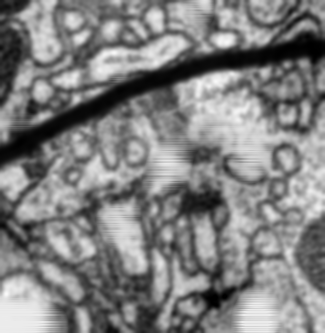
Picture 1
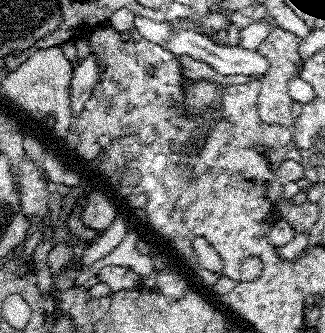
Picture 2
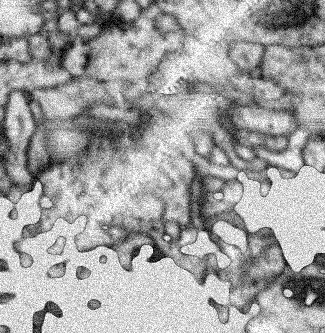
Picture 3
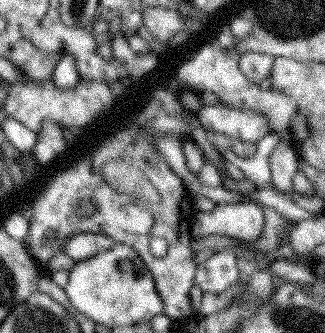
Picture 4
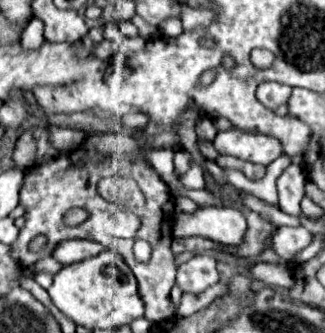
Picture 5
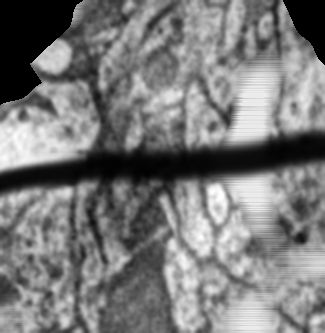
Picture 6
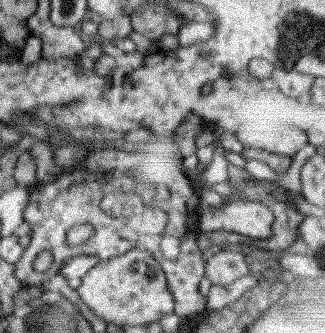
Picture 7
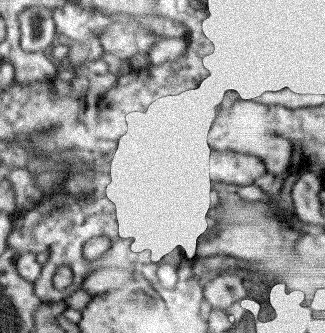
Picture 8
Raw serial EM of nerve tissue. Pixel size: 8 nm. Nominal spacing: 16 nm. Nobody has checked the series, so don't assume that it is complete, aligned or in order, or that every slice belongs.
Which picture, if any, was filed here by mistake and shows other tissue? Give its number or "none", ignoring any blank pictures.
6

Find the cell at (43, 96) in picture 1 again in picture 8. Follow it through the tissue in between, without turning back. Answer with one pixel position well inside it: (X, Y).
(30, 270)

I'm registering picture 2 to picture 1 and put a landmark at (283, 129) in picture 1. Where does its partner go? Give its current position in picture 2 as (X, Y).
(268, 243)

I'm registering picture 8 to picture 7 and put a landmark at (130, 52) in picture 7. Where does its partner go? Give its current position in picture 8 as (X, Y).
(102, 72)

